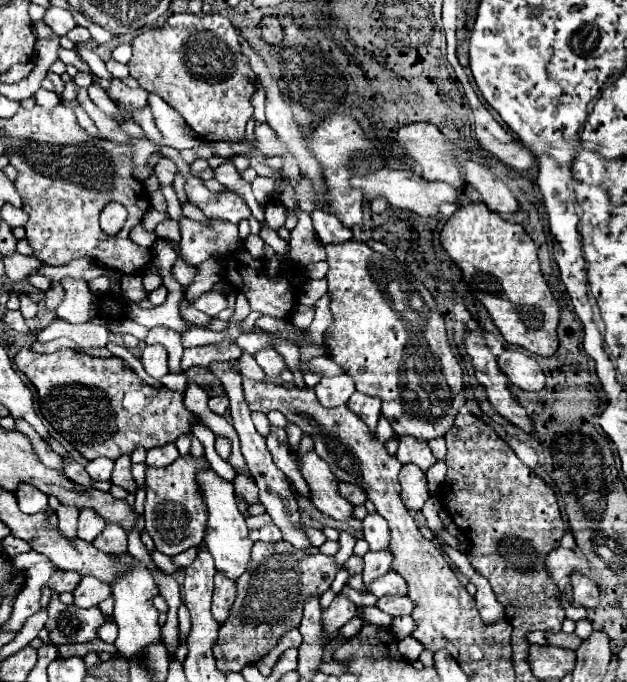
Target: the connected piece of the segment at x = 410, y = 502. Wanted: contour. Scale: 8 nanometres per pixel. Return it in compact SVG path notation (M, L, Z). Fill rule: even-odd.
M404 464L398 480L402 484L400 498L402 498L404 506L412 512L420 512L422 506L426 504L426 500L430 498L430 490L428 490L424 472L420 468L416 468L414 464Z

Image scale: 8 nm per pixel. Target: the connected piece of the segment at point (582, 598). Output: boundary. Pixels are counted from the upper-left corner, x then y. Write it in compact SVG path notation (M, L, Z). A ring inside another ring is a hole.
M578 572L570 578L572 582L572 602L576 606L584 606L584 608L596 608L598 600L600 600L600 590L596 588L596 584L592 584L592 580L588 580L588 576L580 576Z

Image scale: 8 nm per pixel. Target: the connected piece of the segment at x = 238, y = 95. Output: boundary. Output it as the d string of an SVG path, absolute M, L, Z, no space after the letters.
M174 14L164 26L138 34L132 40L130 74L142 88L158 94L206 142L242 142L246 122L252 118L252 96L258 80L240 52L232 22L222 14Z

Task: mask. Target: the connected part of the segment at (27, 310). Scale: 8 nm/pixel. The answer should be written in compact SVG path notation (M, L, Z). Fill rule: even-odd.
M20 294L20 312L25 319L34 318L38 312L38 304L32 302L26 294Z

